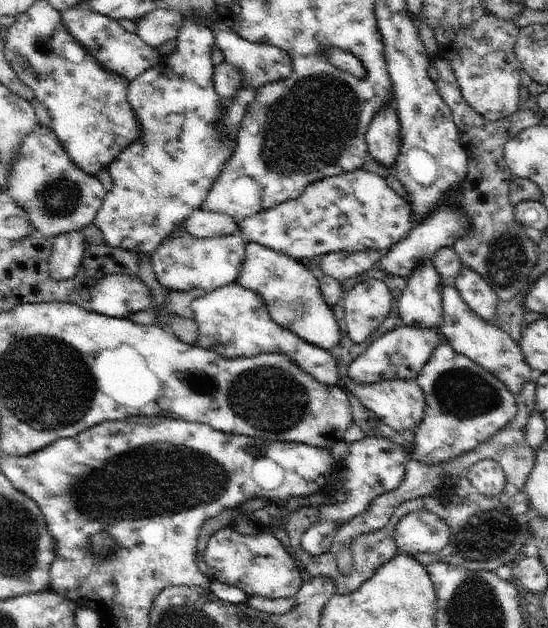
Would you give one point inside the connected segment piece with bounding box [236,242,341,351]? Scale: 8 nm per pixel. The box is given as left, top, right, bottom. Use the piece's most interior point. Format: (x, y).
(292, 295)

